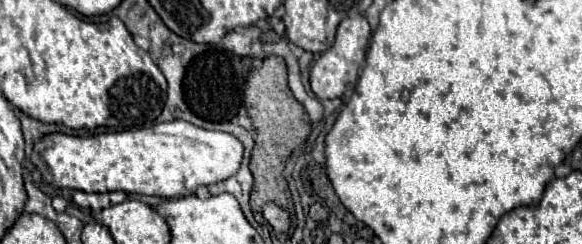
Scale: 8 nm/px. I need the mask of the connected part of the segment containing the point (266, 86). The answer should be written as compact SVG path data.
M266 57L260 69L252 69L246 79L244 89L244 107L248 111L248 117L252 119L252 125L256 129L256 143L250 157L250 169L254 177L252 197L250 197L250 209L258 223L266 223L260 215L262 205L272 201L282 209L290 209L290 191L288 183L282 177L284 161L292 155L292 151L306 141L310 133L310 119L304 111L304 107L294 99L292 91L286 83L286 63L282 57Z

